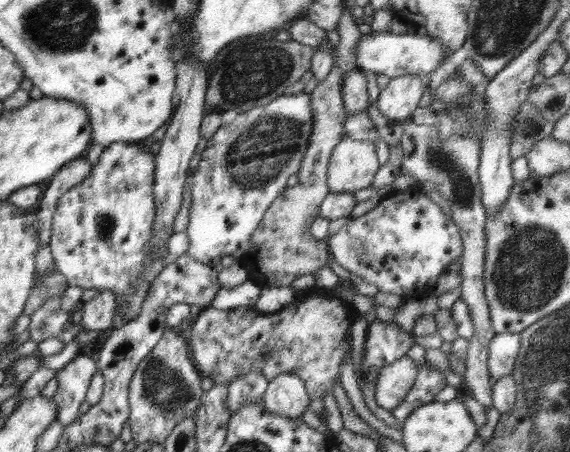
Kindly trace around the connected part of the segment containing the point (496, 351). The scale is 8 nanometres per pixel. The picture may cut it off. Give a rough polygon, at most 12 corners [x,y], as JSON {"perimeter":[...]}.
{"perimeter":[[520,333],[495,334],[488,350],[491,378],[512,377]]}

